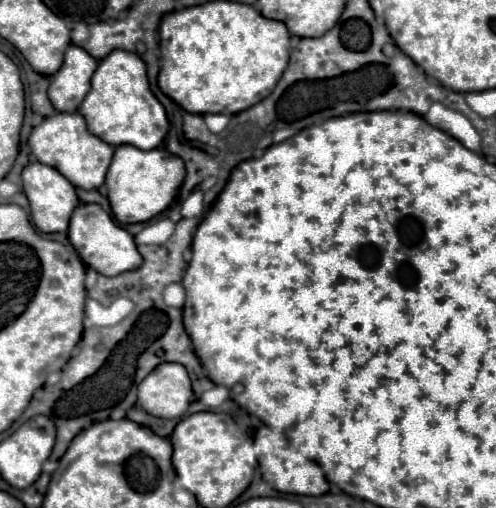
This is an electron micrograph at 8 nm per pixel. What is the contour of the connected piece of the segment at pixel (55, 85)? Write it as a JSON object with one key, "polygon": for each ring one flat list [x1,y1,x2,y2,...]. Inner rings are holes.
{"polygon":[[70,44,62,68,52,76,48,98,58,112,76,112,90,88,98,60,80,46]]}

